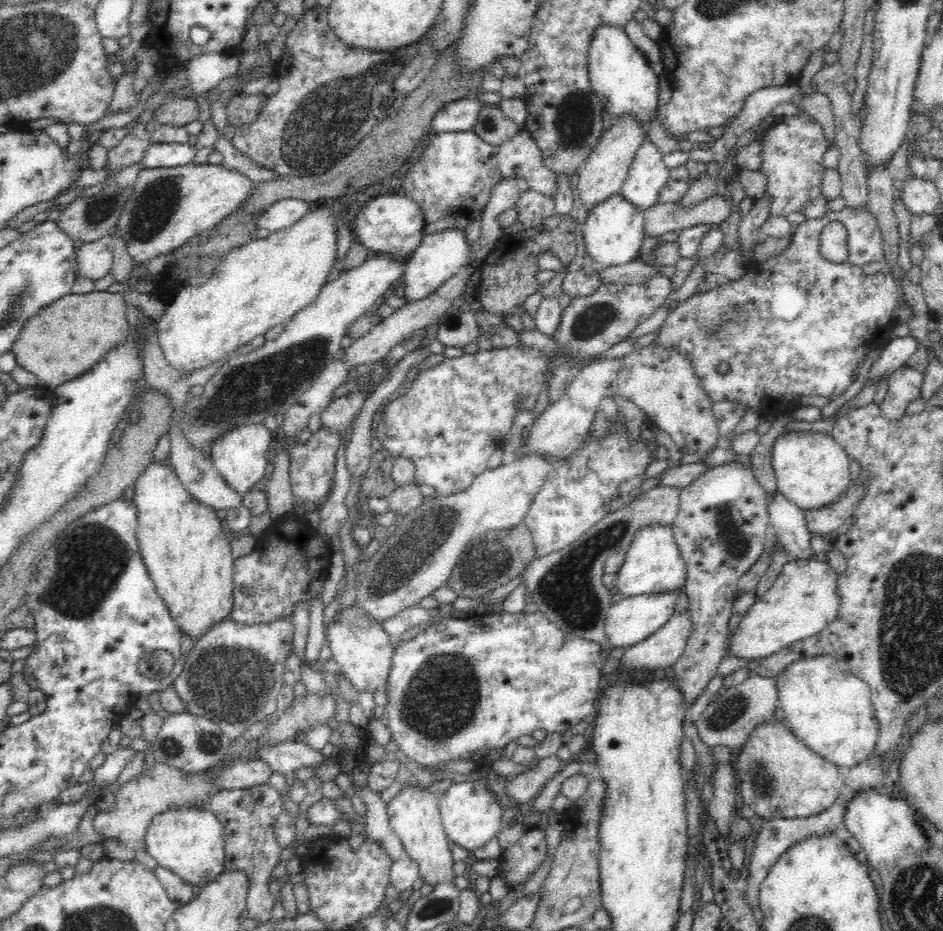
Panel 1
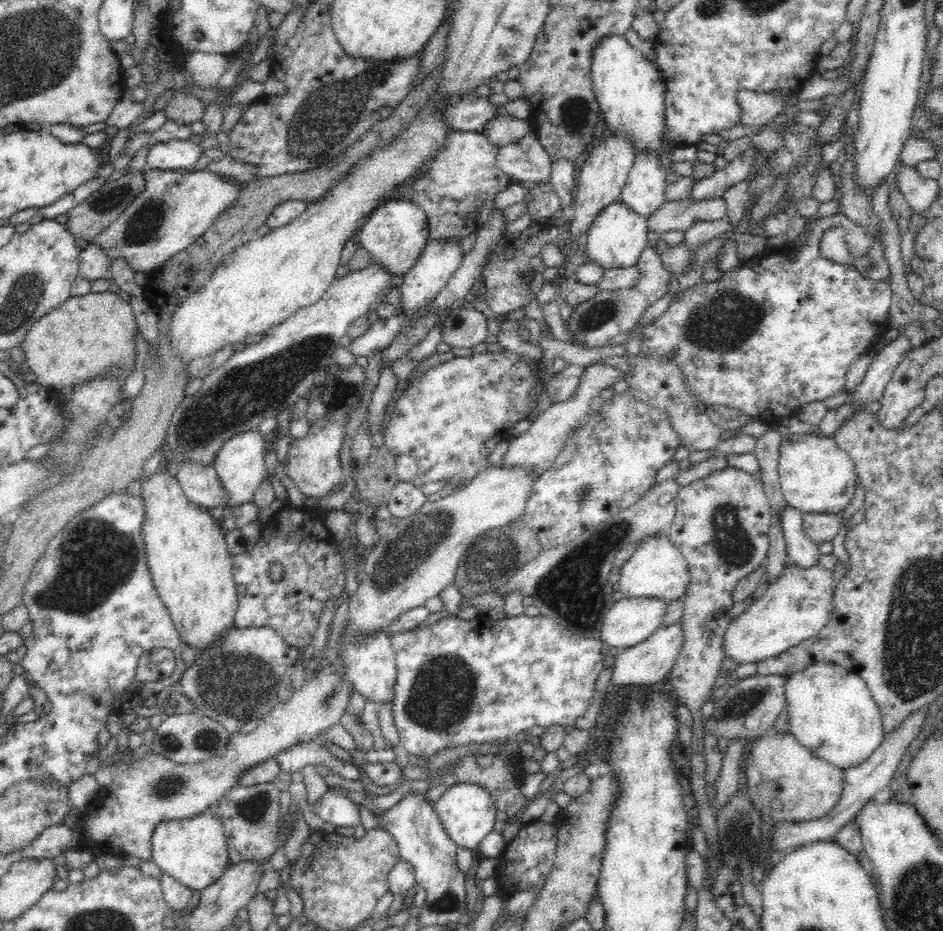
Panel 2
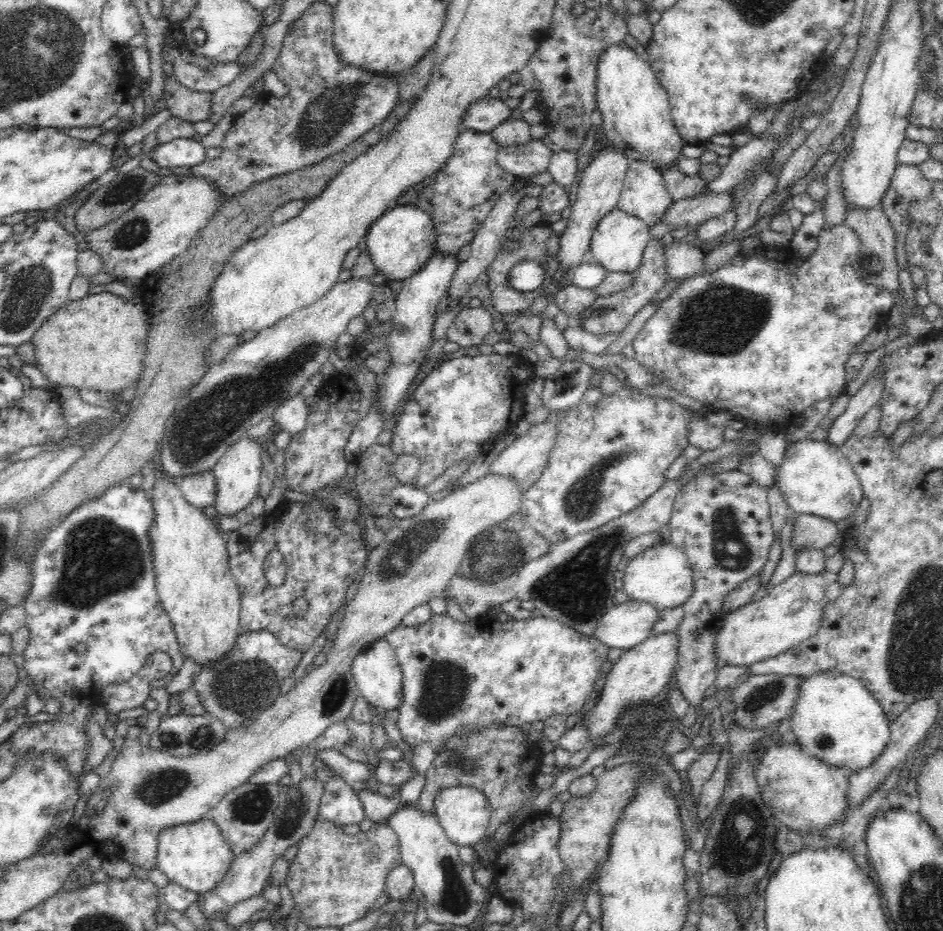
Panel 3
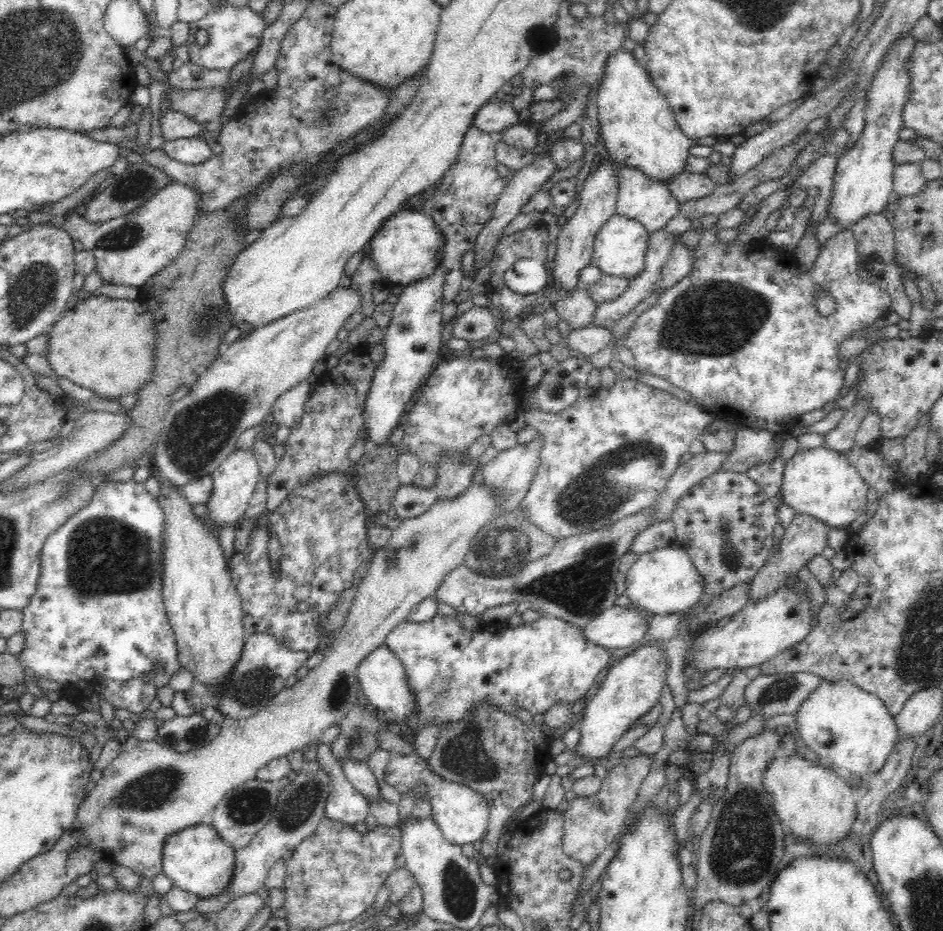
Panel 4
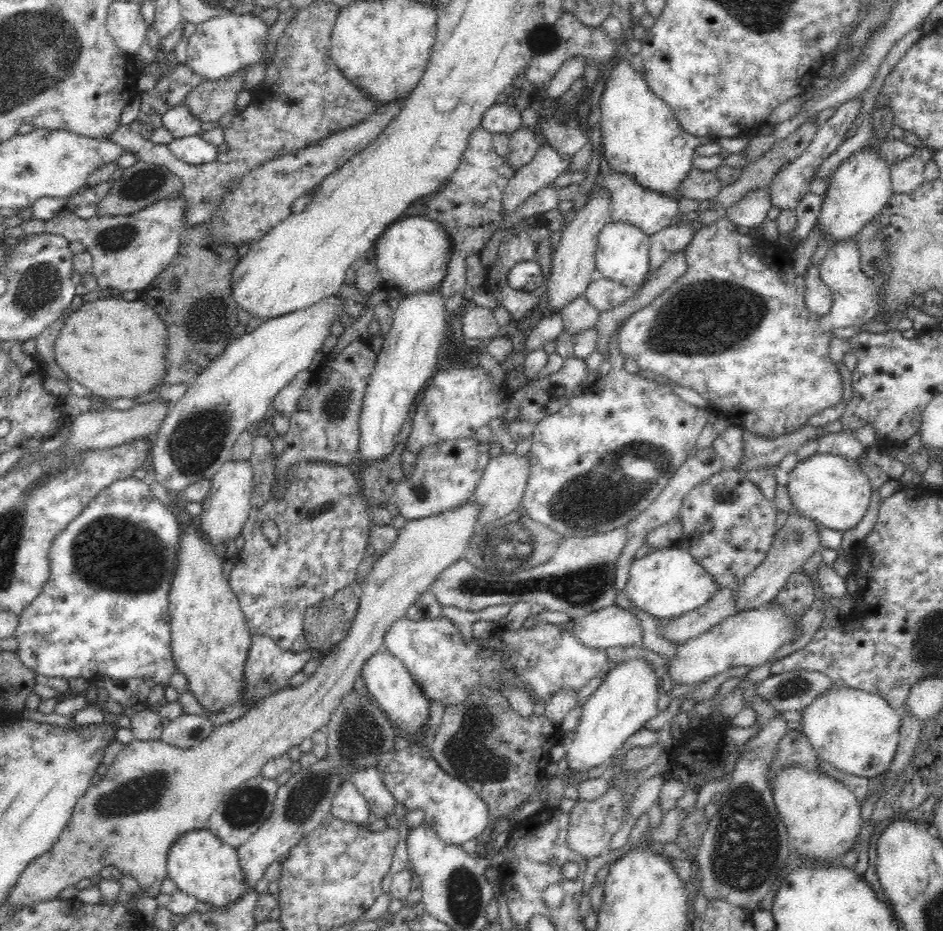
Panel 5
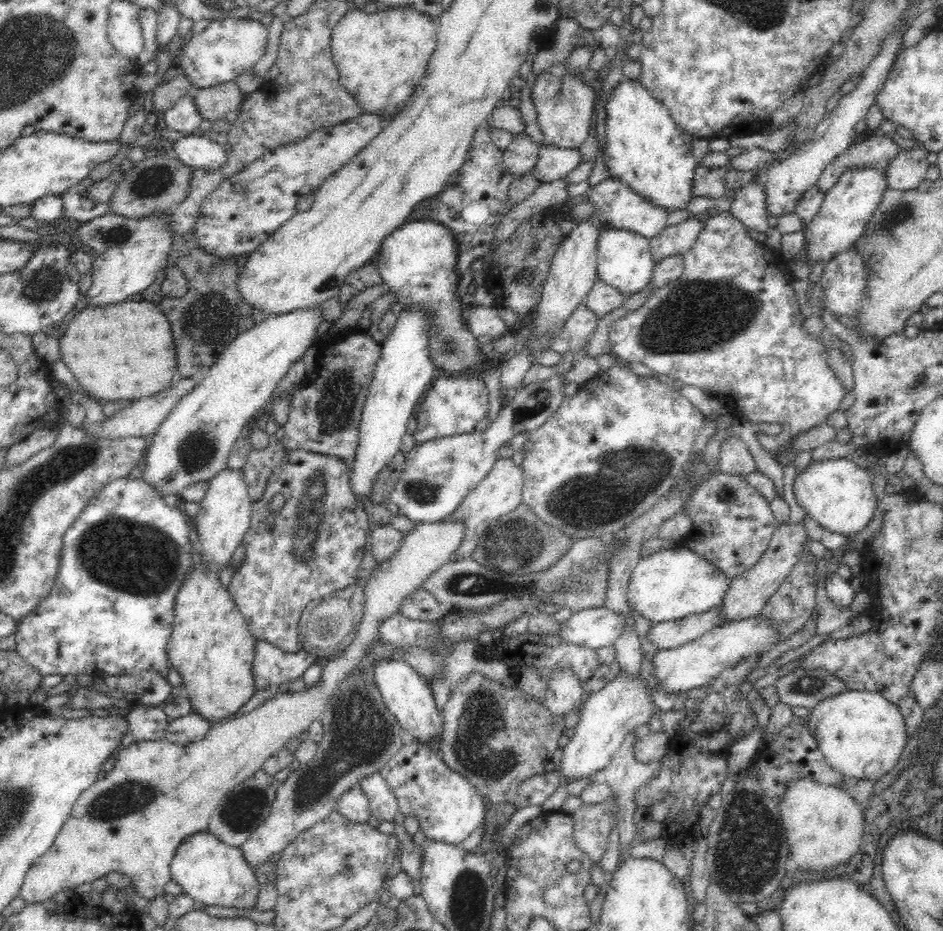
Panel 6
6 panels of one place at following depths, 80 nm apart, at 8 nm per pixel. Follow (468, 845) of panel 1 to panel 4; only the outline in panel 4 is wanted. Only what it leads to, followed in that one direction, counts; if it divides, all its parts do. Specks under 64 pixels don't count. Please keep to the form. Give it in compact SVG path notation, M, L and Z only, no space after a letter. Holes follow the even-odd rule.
M391 755L384 769L384 780L396 787L398 792L414 789L417 798L424 796L431 804L431 817L440 827L444 838L455 845L467 845L480 840L486 832L489 821L488 801L469 786L456 781L444 781L432 773L430 765L416 755Z

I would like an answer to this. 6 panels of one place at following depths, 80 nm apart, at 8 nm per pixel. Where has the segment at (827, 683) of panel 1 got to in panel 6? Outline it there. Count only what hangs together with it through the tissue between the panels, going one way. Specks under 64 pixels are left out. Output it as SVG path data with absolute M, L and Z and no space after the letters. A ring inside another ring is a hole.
M846 690L840 694L828 696L810 709L804 722L812 733L812 737L816 739L816 746L826 757L828 764L834 770L852 778L878 780L892 770L907 743L904 717L902 717L899 705L888 702L888 699L879 692Z

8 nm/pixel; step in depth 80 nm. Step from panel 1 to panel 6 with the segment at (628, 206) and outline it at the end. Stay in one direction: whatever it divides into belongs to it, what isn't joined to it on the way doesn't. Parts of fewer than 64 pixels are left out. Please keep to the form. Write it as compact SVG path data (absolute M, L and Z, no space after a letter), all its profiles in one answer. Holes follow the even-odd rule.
M604 227L602 229L597 247L597 273L604 282L610 283L630 297L648 286L654 266L649 238L623 228Z

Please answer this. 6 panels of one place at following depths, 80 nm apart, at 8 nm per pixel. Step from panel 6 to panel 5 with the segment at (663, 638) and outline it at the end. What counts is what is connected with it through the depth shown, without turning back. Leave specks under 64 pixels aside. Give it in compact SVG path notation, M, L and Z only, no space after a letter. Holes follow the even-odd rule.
M722 588L716 591L706 605L675 617L662 636L680 644L686 643L737 612L736 590Z

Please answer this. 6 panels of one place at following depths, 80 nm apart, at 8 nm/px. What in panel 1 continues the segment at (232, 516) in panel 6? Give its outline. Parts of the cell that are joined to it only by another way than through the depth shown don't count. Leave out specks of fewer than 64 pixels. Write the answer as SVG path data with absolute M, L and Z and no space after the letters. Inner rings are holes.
M263 423L252 425L242 425L220 434L212 444L210 444L210 460L218 469L218 472L224 477L230 488L242 494L249 493L250 488L260 481L265 473L268 460L268 448L270 442L275 439L277 432L272 432Z

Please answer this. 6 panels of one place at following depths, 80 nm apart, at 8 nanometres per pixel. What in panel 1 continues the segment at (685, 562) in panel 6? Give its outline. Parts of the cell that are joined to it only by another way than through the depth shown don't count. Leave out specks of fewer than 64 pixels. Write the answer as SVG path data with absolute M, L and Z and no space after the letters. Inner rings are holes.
M652 524L652 526L640 528L626 550L620 570L614 576L616 576L614 584L624 597L684 588L686 578L684 561L671 525Z

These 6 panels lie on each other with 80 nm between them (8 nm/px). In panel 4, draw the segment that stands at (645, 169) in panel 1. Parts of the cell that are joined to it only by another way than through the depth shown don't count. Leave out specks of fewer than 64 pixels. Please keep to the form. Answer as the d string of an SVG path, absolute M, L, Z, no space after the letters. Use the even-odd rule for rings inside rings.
M622 166L618 181L620 190L616 201L616 212L622 216L641 222L648 232L660 230L678 212L679 202L669 193L667 184L652 179L635 166Z

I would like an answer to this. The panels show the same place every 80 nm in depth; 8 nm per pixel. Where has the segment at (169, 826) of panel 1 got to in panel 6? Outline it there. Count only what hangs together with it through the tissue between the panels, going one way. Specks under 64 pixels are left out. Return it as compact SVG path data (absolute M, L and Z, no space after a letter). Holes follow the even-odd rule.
M207 830L190 834L176 846L171 860L171 880L176 881L182 892L204 906L222 906L222 908L254 908L256 896L260 890L257 876L244 861L240 848L225 845L219 838Z

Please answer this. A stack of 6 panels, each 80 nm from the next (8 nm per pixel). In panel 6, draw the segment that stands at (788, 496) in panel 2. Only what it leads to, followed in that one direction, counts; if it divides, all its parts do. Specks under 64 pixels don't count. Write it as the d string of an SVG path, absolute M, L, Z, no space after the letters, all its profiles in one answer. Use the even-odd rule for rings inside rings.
M850 458L812 460L796 474L793 492L804 512L820 526L832 532L848 536L860 532L876 510L876 495L872 490L869 472L856 465Z

